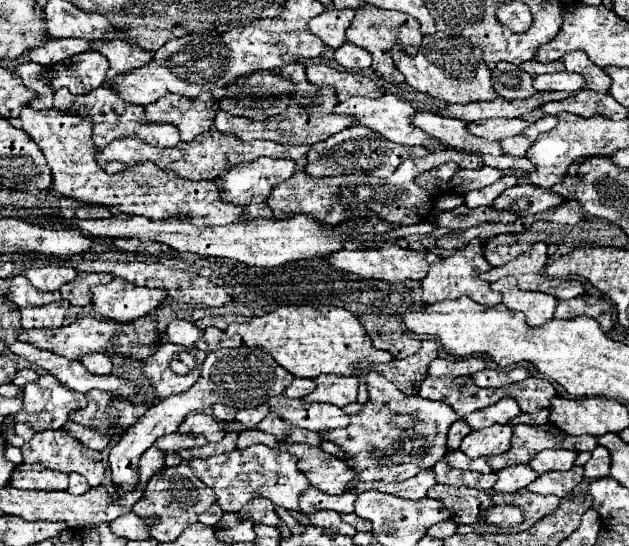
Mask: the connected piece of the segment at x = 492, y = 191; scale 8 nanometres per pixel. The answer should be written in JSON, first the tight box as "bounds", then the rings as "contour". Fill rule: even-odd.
{"bounds":[465,174,519,208],"contour":[[[505,174],[501,180],[497,180],[491,186],[485,186],[481,190],[473,190],[471,194],[465,194],[465,206],[467,208],[479,208],[479,206],[491,206],[491,202],[507,188],[519,184],[517,176],[513,174]]]}

